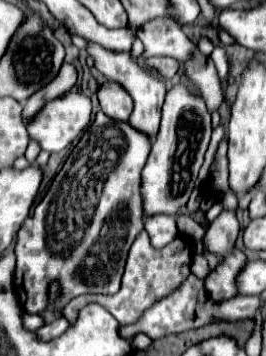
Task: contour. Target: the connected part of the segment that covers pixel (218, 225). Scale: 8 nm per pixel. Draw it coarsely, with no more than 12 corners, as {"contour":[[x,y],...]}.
{"contour":[[223,210],[205,232],[217,256],[233,250],[239,234],[235,210]]}

